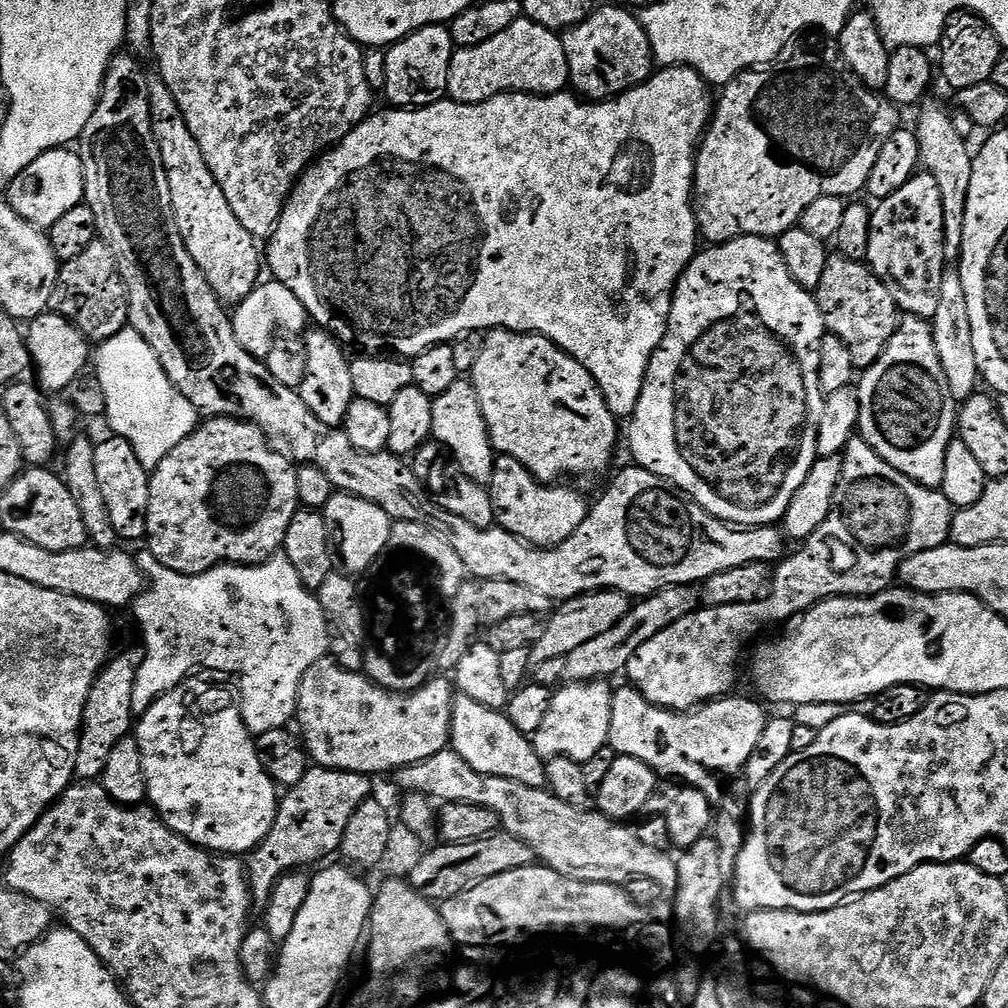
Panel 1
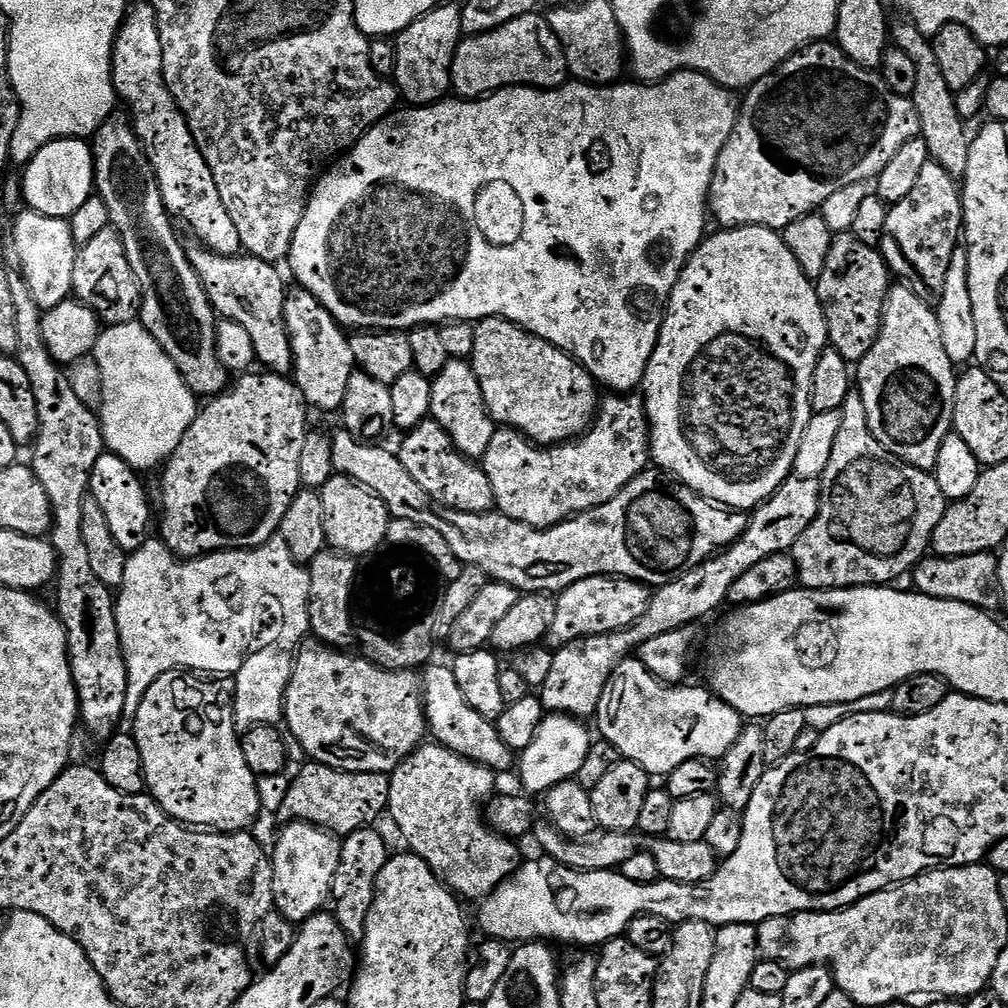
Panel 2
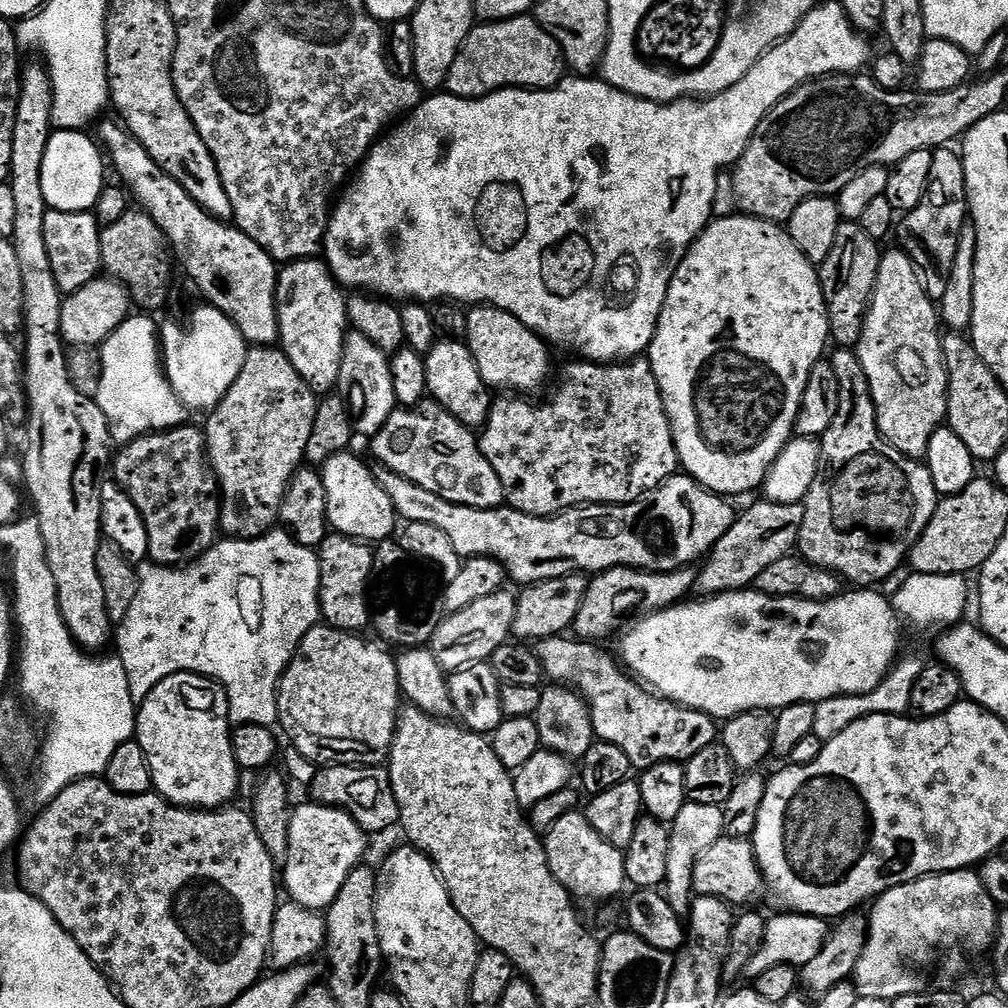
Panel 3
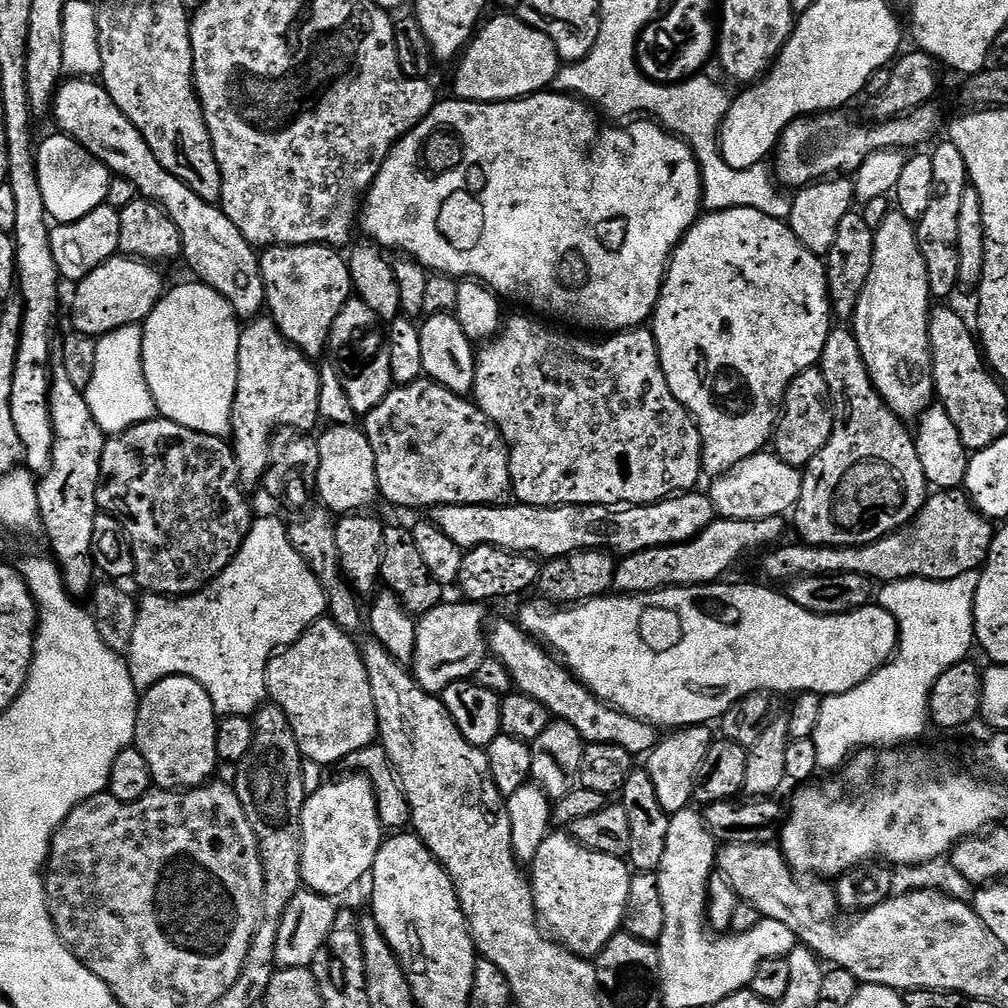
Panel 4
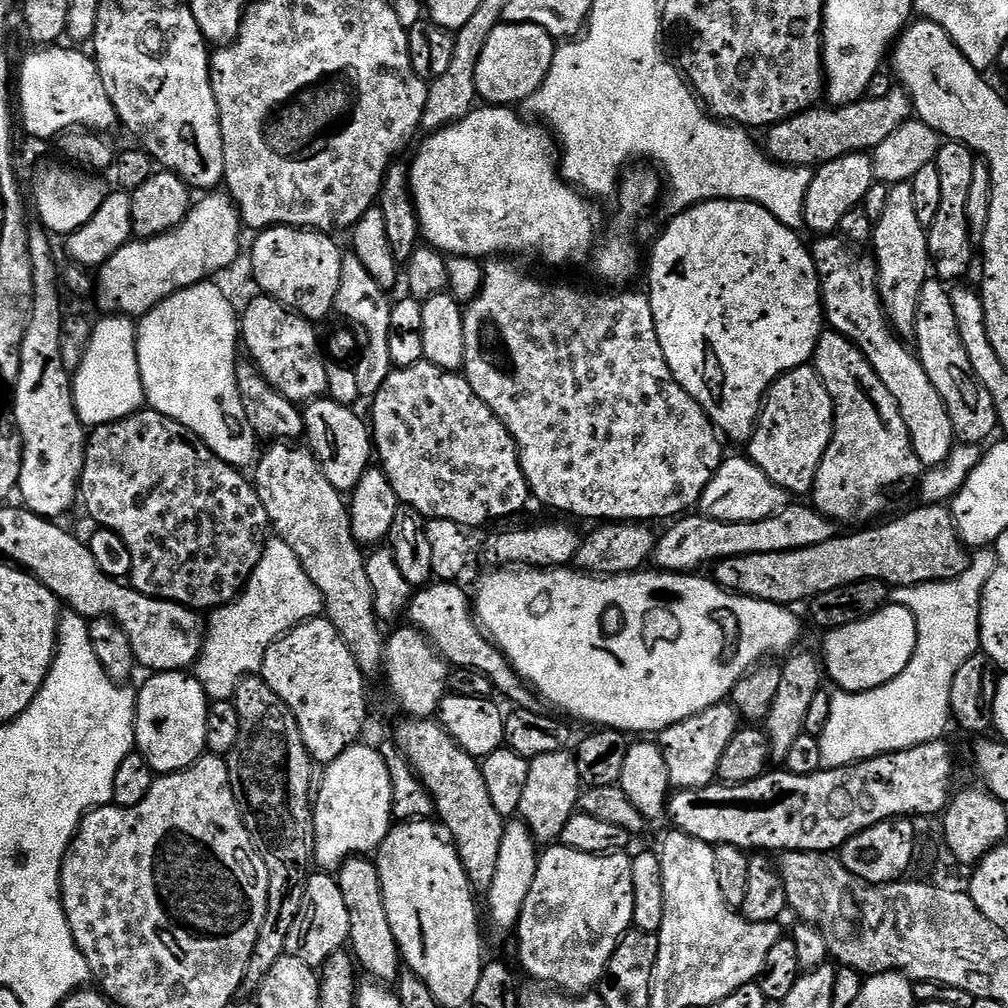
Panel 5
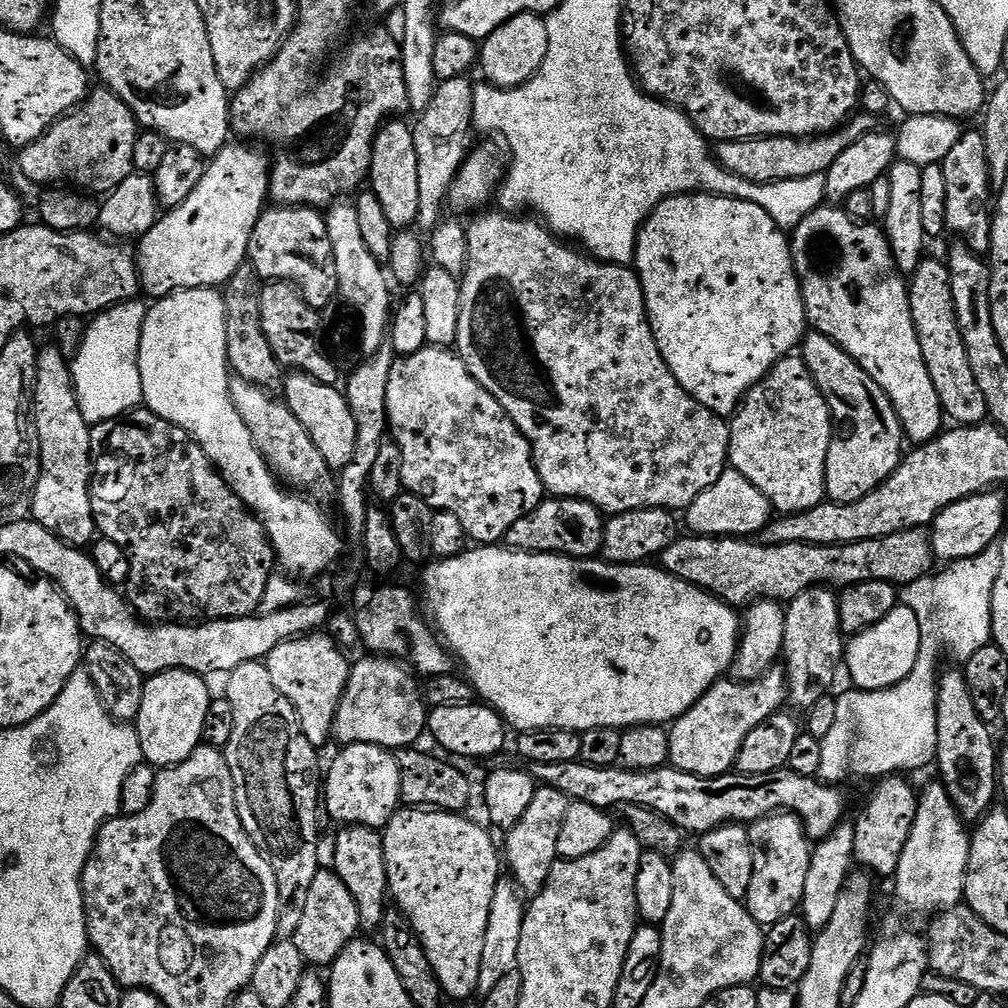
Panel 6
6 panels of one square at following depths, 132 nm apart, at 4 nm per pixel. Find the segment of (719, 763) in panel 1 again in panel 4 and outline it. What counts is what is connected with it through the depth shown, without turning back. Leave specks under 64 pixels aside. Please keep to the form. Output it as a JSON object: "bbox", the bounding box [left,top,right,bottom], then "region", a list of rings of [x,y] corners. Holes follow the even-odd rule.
{"bbox":[486,619,658,758],"region":[[[515,619],[495,620],[486,628],[488,650],[498,658],[498,662],[502,662],[502,666],[506,666],[506,670],[510,670],[515,691],[530,694],[530,698],[538,698],[538,702],[542,702],[542,706],[546,706],[555,719],[570,722],[585,744],[622,746],[622,750],[631,752],[636,758],[652,751],[658,739],[657,725],[634,718],[598,699],[583,680],[576,679],[563,662],[540,641],[532,639]]]}

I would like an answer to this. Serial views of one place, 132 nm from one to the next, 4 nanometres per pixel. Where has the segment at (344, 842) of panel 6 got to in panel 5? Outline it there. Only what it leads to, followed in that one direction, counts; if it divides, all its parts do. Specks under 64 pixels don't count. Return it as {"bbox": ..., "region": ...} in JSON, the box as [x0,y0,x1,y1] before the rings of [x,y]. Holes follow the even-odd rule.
{"bbox":[336,856,402,985],"region":[[[350,856],[339,867],[336,881],[350,914],[348,944],[359,971],[369,972],[372,975],[369,977],[381,985],[395,985],[402,971],[402,957],[398,942],[390,930],[390,918],[386,918],[386,902],[375,859],[368,856]]]}

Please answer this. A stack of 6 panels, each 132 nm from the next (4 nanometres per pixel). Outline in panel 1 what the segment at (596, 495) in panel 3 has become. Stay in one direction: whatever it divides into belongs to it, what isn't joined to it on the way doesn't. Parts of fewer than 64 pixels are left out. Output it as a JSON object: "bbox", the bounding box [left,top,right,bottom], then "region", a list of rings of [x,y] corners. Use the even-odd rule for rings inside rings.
{"bbox":[490,455,590,549],"region":[[[497,455],[490,485],[492,506],[496,511],[495,523],[533,549],[556,548],[566,542],[566,538],[570,538],[578,526],[582,526],[590,507],[582,493],[560,487],[564,486],[549,486],[535,480],[513,456]]]}

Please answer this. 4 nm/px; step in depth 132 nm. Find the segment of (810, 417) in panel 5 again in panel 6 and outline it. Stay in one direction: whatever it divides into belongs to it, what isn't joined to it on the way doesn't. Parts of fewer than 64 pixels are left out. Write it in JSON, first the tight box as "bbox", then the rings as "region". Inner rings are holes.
{"bbox":[728,354,833,513],"region":[[[796,354],[781,356],[776,365],[748,391],[731,417],[728,462],[735,472],[750,478],[750,482],[754,482],[758,490],[762,490],[762,494],[768,497],[777,513],[805,512],[825,503],[826,458],[833,431],[832,412],[804,359]]]}

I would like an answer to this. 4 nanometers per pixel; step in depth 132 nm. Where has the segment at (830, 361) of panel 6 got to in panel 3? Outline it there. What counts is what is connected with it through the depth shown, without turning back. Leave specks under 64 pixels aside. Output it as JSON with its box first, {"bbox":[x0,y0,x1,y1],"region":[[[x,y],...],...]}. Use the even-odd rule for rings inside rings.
{"bbox":[798,347,938,586],"region":[[[837,347],[836,353],[830,356],[832,369],[838,378],[838,410],[834,414],[834,422],[830,422],[830,430],[826,430],[826,434],[819,441],[820,446],[820,469],[814,478],[814,482],[810,486],[810,490],[803,498],[804,517],[802,518],[802,530],[798,541],[798,552],[803,559],[808,560],[814,566],[825,568],[836,573],[841,581],[850,583],[852,586],[876,586],[879,580],[884,580],[887,576],[892,576],[907,561],[908,553],[912,547],[918,542],[918,538],[922,534],[922,530],[926,530],[926,526],[930,522],[930,518],[934,518],[934,510],[938,503],[938,493],[934,482],[930,478],[930,470],[919,460],[910,460],[907,456],[903,456],[898,449],[892,447],[883,436],[880,435],[880,428],[876,424],[876,407],[872,401],[870,394],[870,382],[866,382],[866,374],[862,370],[862,362],[859,355],[851,348]]]}

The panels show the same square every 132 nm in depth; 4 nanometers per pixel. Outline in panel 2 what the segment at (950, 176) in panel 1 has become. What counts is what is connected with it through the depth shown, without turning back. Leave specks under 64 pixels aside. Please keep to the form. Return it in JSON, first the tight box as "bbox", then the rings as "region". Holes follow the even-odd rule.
{"bbox":[890,22,970,178],"region":[[[903,22],[904,24],[893,23],[890,28],[891,43],[904,53],[914,62],[914,67],[918,79],[914,85],[914,94],[910,97],[912,105],[918,110],[918,118],[920,119],[920,136],[926,142],[928,147],[928,155],[931,163],[942,166],[942,170],[946,170],[946,174],[963,178],[966,174],[966,166],[970,162],[970,132],[967,132],[966,122],[958,114],[958,107],[955,105],[955,95],[950,90],[950,86],[946,86],[946,78],[942,74],[942,66],[938,66],[938,54],[934,54],[934,46],[931,39],[922,34],[922,30],[918,30],[916,24],[911,22]]]}

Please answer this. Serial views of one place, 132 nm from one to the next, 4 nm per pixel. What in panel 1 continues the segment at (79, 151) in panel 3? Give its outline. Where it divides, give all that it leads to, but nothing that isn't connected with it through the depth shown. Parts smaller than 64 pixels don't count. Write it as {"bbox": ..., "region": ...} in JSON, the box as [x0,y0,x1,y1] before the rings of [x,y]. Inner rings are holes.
{"bbox":[6,146,84,230],"region":[[[61,146],[52,148],[46,154],[42,154],[14,182],[10,185],[6,193],[8,204],[25,220],[28,224],[33,224],[36,228],[47,230],[62,218],[74,206],[78,206],[84,199],[84,175],[80,165],[79,155],[75,151]]]}

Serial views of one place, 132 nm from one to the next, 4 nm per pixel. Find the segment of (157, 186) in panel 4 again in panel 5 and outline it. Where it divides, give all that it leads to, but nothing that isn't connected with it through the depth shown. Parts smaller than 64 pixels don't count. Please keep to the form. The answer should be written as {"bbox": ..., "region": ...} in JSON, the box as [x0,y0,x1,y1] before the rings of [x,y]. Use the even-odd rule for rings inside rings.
{"bbox":[14,46,118,140],"region":[[[44,46],[39,50],[32,50],[36,52],[28,52],[20,60],[20,72],[15,73],[14,76],[14,100],[18,105],[18,124],[28,136],[33,136],[36,140],[48,140],[59,137],[61,134],[67,133],[69,130],[91,130],[97,134],[108,134],[112,127],[117,127],[118,121],[116,119],[116,111],[114,104],[110,102],[110,94],[106,94],[106,86],[102,86],[102,78],[98,74],[98,66],[95,59],[87,51],[79,52],[76,48],[64,48],[65,46]]]}

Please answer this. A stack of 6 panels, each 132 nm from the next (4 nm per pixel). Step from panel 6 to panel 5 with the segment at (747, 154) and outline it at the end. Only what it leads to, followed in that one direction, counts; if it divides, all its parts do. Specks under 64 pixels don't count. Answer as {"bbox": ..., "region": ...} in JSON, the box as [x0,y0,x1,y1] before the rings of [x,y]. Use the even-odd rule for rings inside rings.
{"bbox":[767,86,913,168],"region":[[[894,86],[890,94],[882,98],[861,98],[843,106],[820,106],[791,116],[780,124],[771,125],[767,129],[767,155],[773,160],[789,168],[811,168],[834,162],[834,158],[842,158],[851,152],[871,153],[898,126],[913,119],[912,100],[907,92],[899,86]]]}

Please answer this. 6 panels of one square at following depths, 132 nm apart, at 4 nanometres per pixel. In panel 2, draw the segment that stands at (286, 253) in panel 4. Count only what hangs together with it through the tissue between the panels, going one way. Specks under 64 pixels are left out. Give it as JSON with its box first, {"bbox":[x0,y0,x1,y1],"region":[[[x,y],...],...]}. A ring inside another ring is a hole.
{"bbox":[284,286,357,412],"region":[[[299,286],[287,289],[284,324],[288,327],[288,337],[292,339],[294,379],[304,396],[305,405],[321,408],[324,412],[343,409],[346,386],[350,386],[350,378],[357,371],[352,342],[345,329],[326,311],[322,302],[310,294],[310,290]]]}

